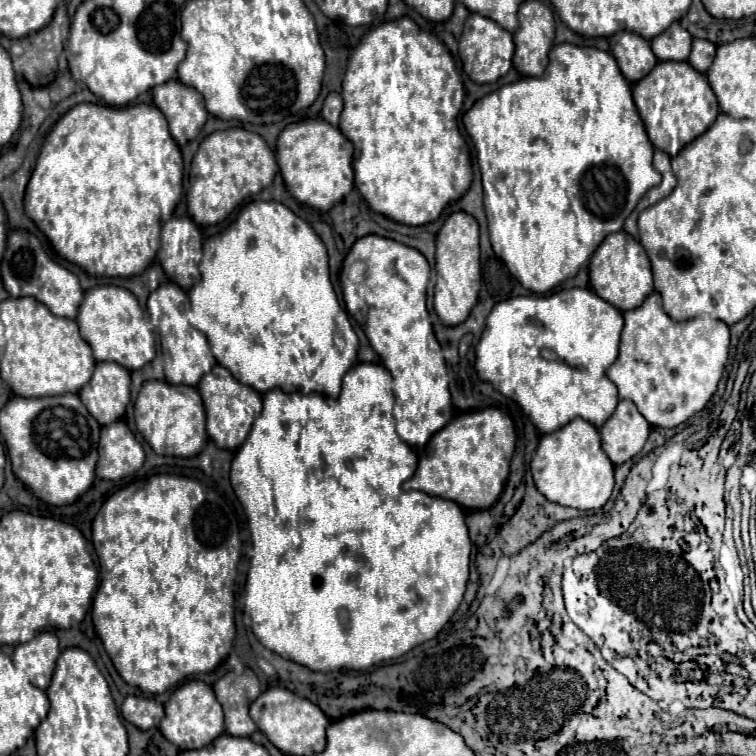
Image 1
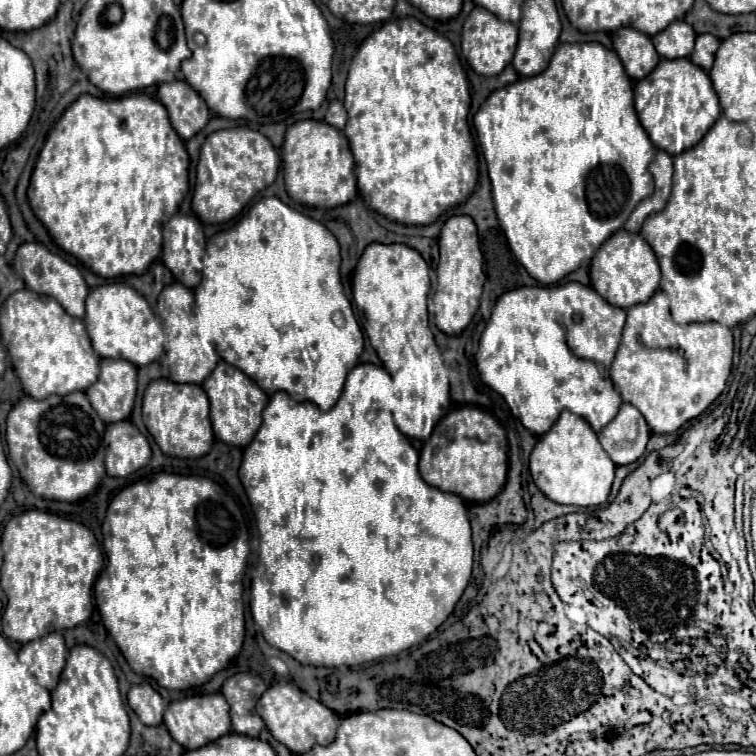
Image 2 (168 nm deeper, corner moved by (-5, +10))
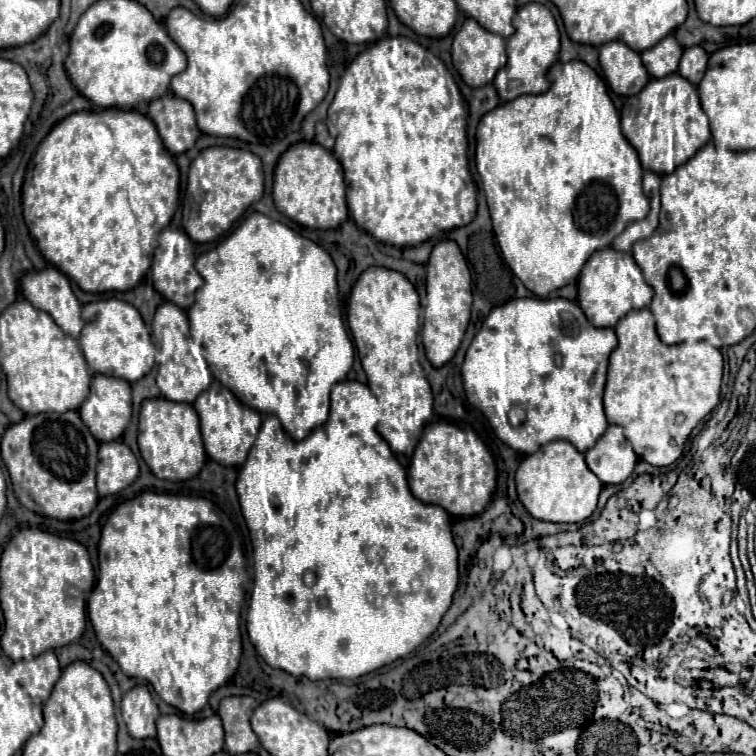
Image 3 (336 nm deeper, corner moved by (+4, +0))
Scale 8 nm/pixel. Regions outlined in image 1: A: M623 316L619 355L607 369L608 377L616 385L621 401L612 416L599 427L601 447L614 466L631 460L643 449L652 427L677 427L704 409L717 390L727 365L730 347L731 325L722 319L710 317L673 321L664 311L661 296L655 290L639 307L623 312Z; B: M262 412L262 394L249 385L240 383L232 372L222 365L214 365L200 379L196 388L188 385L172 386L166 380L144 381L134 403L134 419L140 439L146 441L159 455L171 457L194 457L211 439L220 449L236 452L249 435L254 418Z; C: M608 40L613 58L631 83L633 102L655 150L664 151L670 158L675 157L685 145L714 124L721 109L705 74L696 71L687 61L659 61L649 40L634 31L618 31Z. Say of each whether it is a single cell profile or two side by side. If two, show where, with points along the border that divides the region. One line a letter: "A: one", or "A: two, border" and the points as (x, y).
A: two, border (621, 399), (630, 399), (637, 410), (652, 426)
B: two, border (196, 388), (204, 410), (205, 431), (210, 438)
C: two, border (659, 62), (638, 81), (631, 84)

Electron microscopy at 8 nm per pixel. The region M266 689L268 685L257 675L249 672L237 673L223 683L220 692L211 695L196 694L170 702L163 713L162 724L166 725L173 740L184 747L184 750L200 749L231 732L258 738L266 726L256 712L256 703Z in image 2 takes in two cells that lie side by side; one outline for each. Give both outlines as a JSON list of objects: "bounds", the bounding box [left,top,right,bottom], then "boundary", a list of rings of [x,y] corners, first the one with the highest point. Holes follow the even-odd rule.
[{"bounds":[220,672,268,738],"boundary":[[[249,672],[237,673],[223,683],[220,692],[230,708],[232,732],[258,738],[266,728],[263,719],[256,712],[256,703],[266,689],[268,685]]]},{"bounds":[162,692,232,750],"boundary":[[[221,692],[211,695],[196,694],[170,702],[163,713],[162,724],[166,725],[173,740],[184,747],[184,750],[200,749],[201,746],[209,745],[217,741],[217,738],[232,732],[230,708]]]}]

